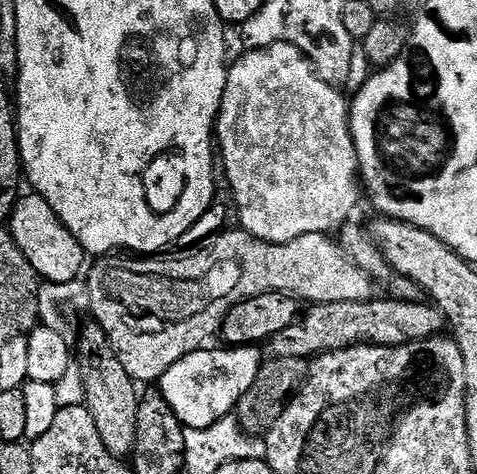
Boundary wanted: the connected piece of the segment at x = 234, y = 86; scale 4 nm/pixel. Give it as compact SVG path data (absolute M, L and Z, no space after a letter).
M278 44L267 48L243 51L238 61L229 65L226 74L226 89L222 105L216 121L216 148L220 153L220 168L226 171L228 191L232 197L233 207L238 207L238 220L241 231L252 234L269 244L292 242L292 238L300 238L304 234L330 234L343 222L349 221L358 204L360 196L360 173L358 171L358 152L354 148L354 139L350 133L350 114L347 97L342 97L337 87L327 84L314 72L308 57L296 46Z

